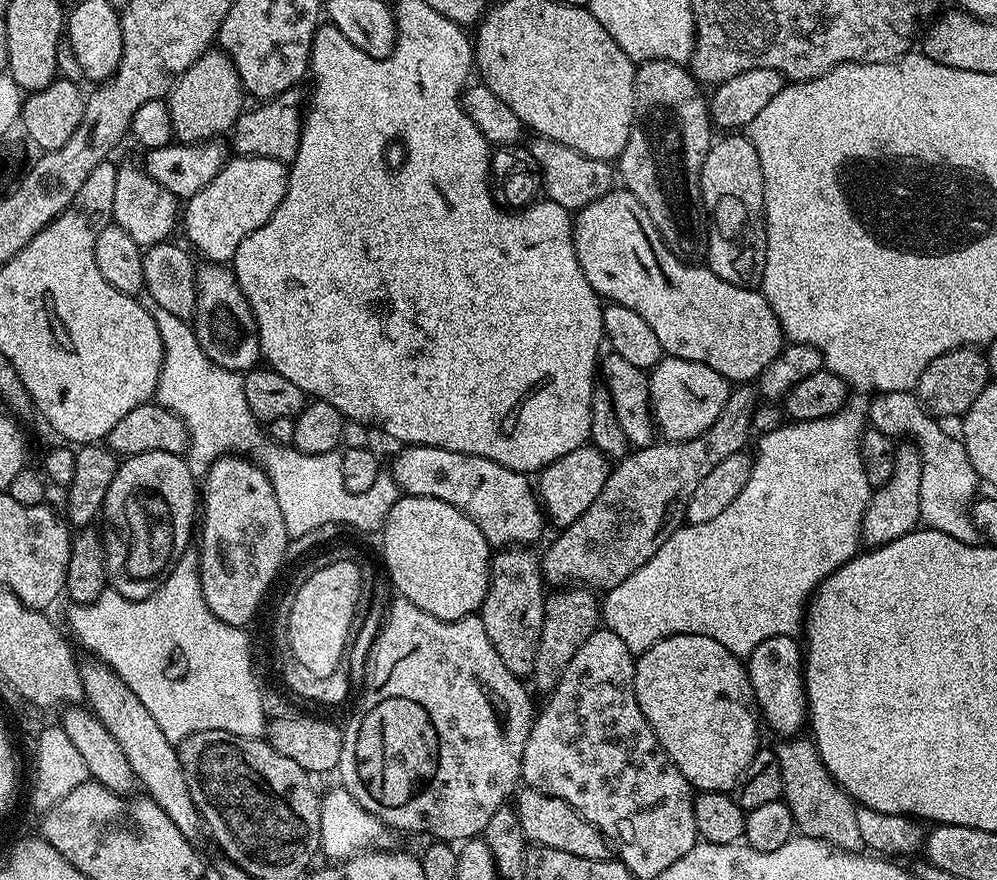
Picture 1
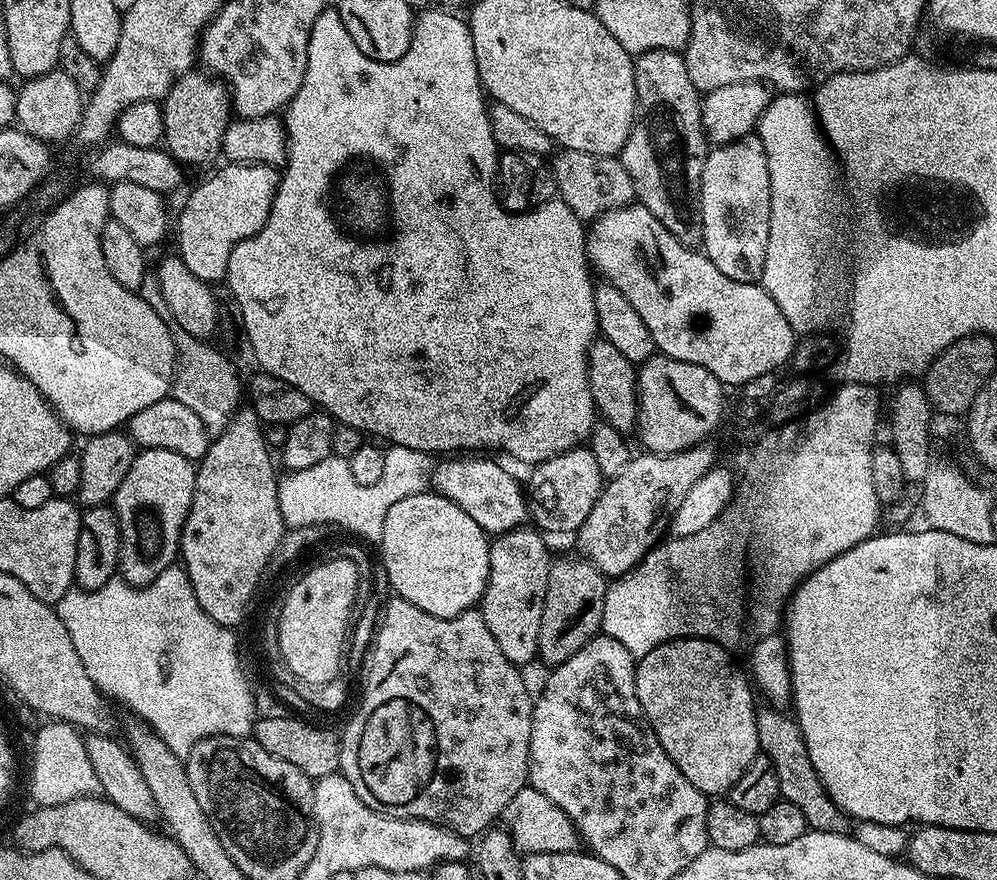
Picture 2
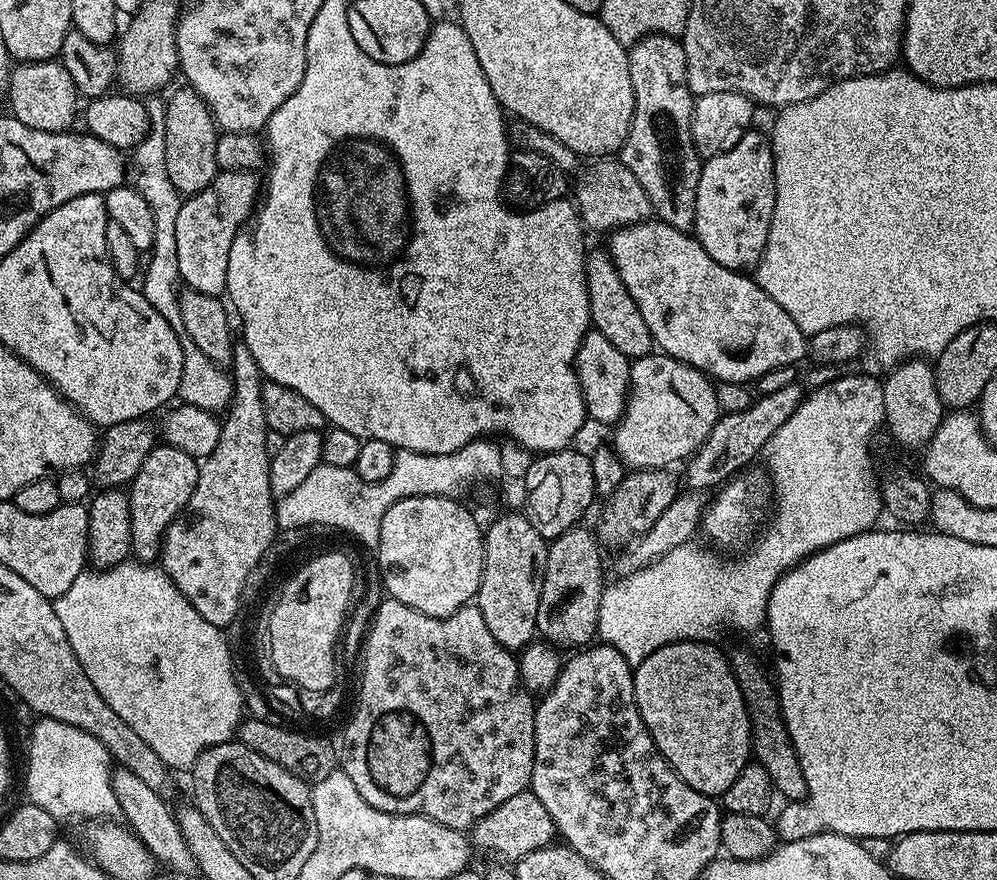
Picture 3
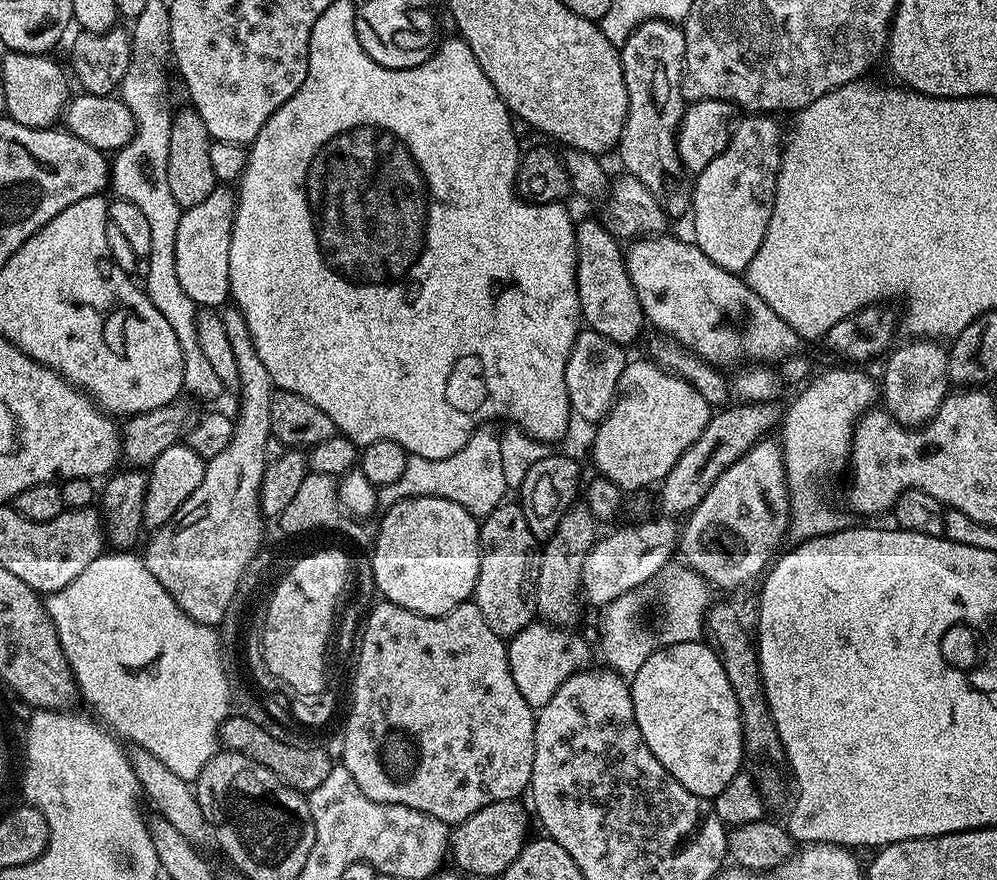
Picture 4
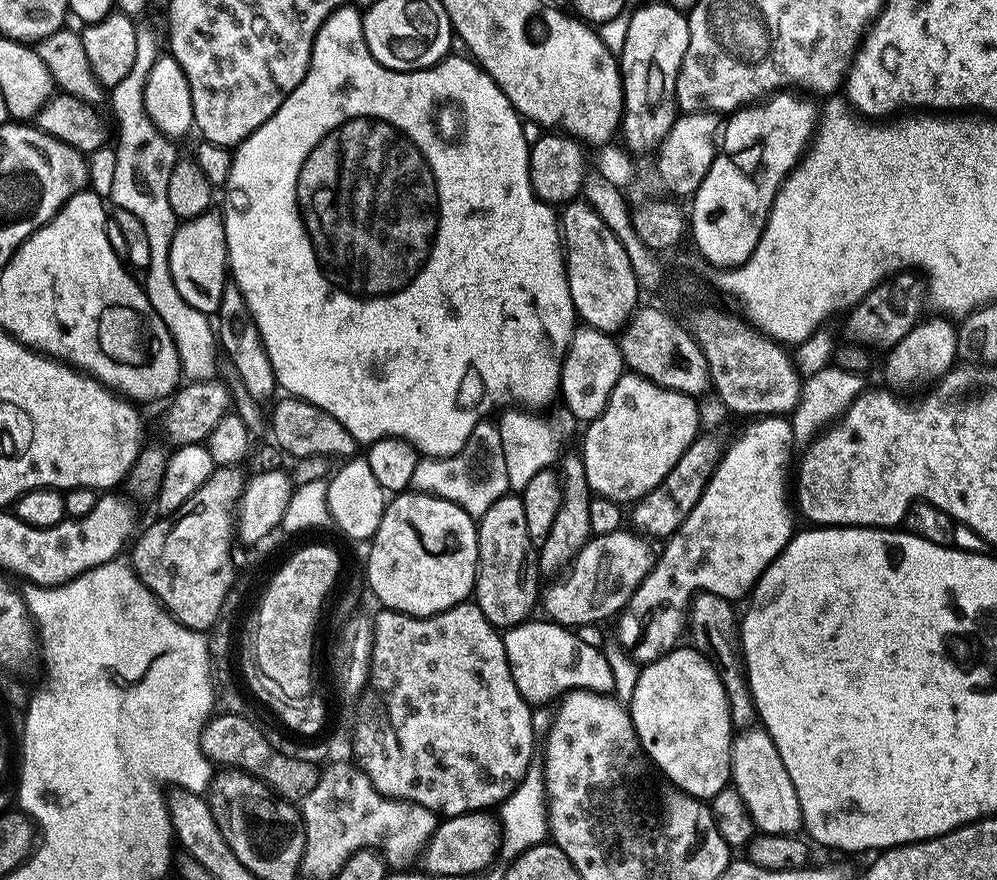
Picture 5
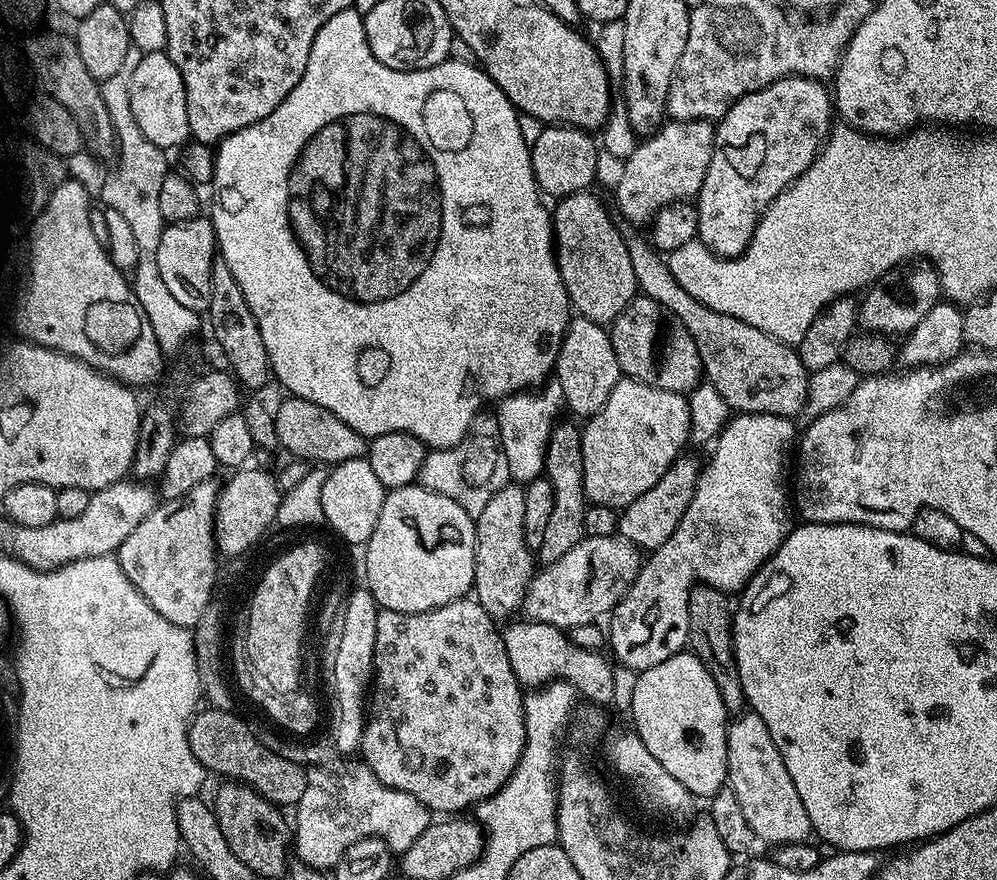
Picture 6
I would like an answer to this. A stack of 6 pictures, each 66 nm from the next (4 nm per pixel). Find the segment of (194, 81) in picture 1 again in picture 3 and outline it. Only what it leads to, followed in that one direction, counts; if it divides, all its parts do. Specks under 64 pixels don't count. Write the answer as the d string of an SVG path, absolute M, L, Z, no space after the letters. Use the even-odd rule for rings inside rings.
M181 86L172 97L167 97L164 106L164 137L166 138L166 174L170 174L170 182L180 191L181 197L187 198L206 190L210 182L214 182L217 172L220 171L218 158L214 158L214 146L218 129L216 119L212 117L211 110L206 106L194 89Z

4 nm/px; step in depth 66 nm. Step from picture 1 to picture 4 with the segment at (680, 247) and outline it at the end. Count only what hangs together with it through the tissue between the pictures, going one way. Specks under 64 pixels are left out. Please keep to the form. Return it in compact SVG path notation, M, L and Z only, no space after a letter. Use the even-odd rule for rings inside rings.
M647 20L629 34L619 53L628 95L628 117L618 145L623 171L638 178L658 198L658 206L662 206L668 217L687 217L692 206L693 185L676 149L676 135L680 133L680 119L686 107L682 94L684 29L670 20Z

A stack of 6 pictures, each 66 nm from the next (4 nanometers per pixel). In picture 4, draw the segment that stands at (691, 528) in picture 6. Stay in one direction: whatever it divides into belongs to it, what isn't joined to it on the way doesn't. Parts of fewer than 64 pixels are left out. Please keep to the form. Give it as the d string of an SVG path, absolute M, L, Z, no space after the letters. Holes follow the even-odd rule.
M775 439L759 440L717 478L710 494L688 513L680 533L679 555L713 589L740 588L759 577L777 555L776 547L786 540L791 510L784 452Z

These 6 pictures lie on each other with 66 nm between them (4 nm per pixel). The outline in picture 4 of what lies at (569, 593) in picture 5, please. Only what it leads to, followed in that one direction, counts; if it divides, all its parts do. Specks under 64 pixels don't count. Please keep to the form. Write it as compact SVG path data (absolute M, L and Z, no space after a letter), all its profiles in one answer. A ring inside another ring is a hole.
M659 519L648 520L637 528L620 528L609 536L601 535L597 539L586 558L580 583L587 603L589 600L592 604L603 606L622 598L622 594L636 592L647 580L654 579L656 575L659 577L673 563L672 555L677 555L682 528L675 519Z

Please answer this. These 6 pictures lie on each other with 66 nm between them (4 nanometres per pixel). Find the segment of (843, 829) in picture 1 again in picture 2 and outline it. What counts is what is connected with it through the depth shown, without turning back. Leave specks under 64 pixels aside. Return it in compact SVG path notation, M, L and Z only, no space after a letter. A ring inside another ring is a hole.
M760 706L756 709L756 725L758 726L758 742L760 752L770 758L774 770L778 774L778 786L781 797L787 803L798 806L802 818L809 829L817 832L838 832L845 826L845 813L828 796L828 791L822 786L810 756L800 734L800 727L787 711L779 707Z

